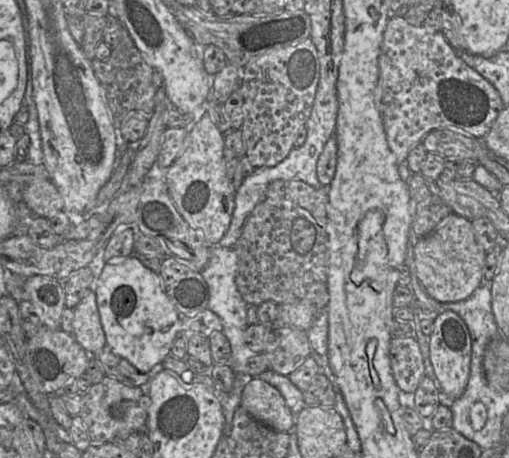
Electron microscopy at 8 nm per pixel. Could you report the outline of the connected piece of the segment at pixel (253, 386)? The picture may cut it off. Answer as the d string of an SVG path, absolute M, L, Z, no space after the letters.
M258 377L246 379L241 406L254 419L274 430L288 433L294 429L296 415L287 406L281 393Z

